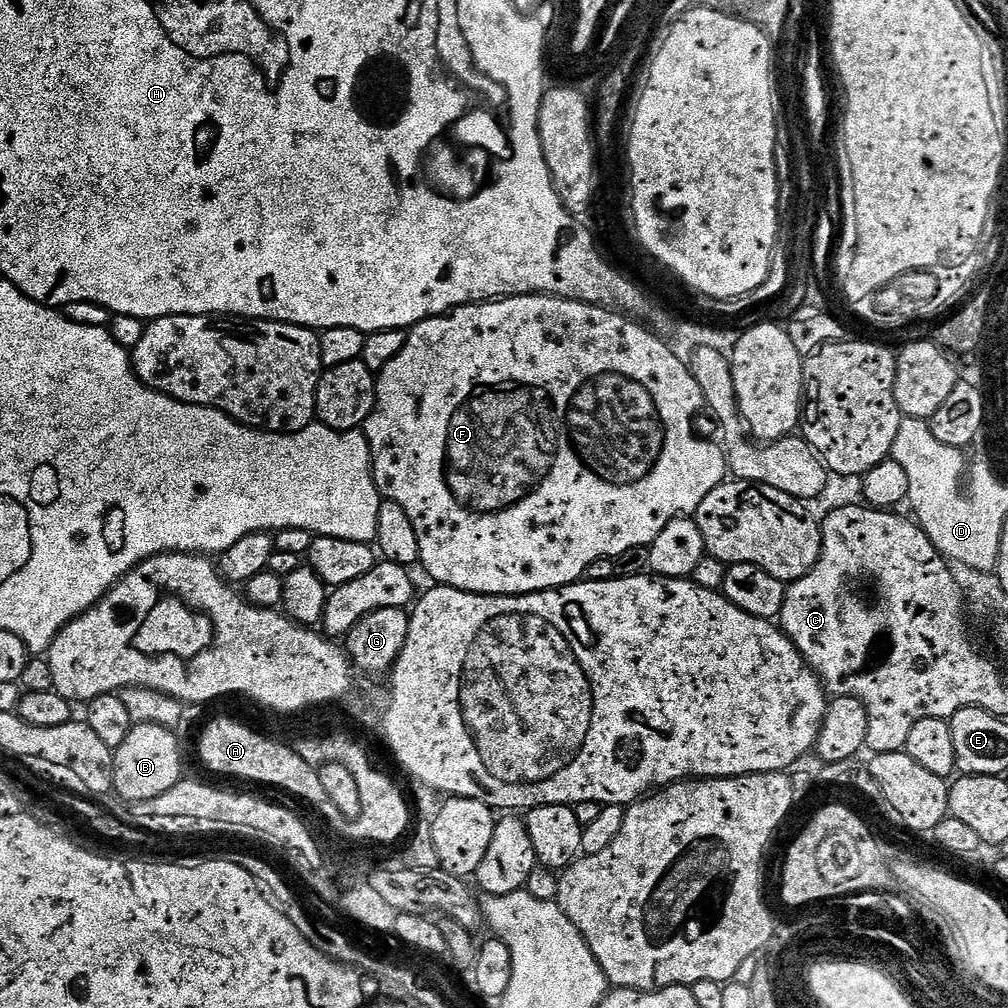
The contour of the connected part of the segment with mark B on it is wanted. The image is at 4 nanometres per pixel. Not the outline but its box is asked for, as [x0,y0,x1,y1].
[112,723,183,803]

